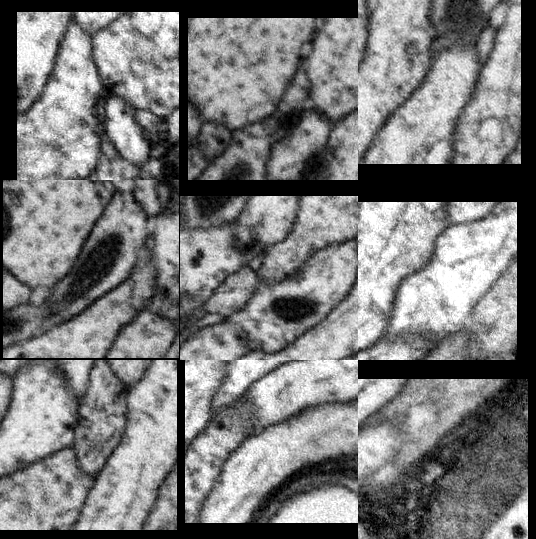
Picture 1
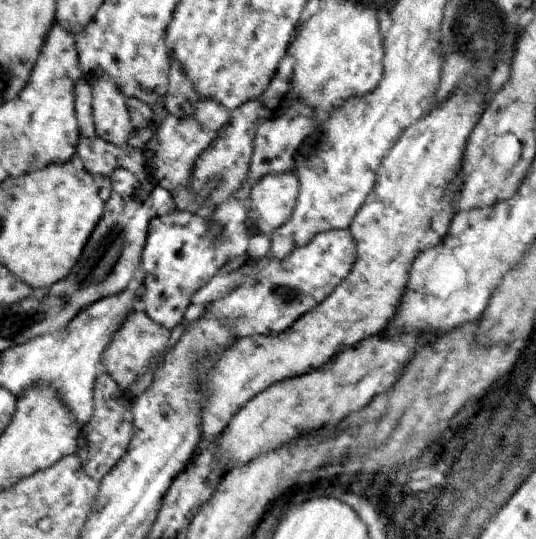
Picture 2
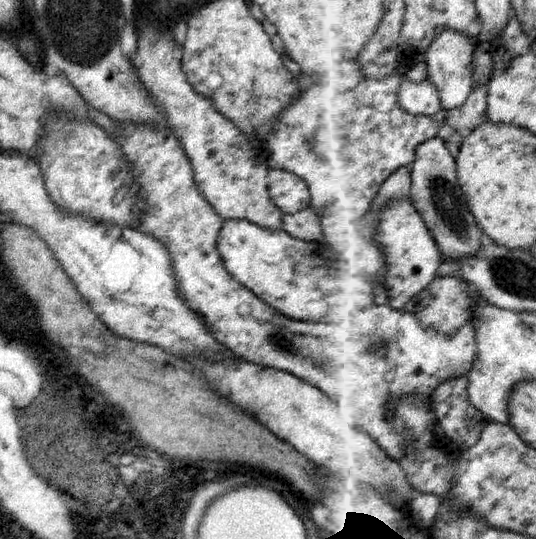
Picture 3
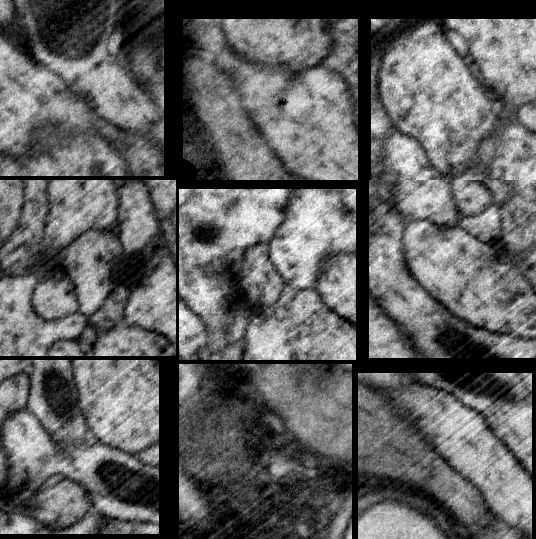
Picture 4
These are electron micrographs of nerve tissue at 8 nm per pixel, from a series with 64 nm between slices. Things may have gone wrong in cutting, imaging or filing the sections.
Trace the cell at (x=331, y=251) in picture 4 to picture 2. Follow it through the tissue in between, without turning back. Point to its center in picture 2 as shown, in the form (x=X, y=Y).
(x=67, y=361)

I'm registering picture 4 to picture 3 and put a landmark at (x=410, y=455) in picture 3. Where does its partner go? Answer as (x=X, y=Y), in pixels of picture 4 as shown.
(x=209, y=312)

